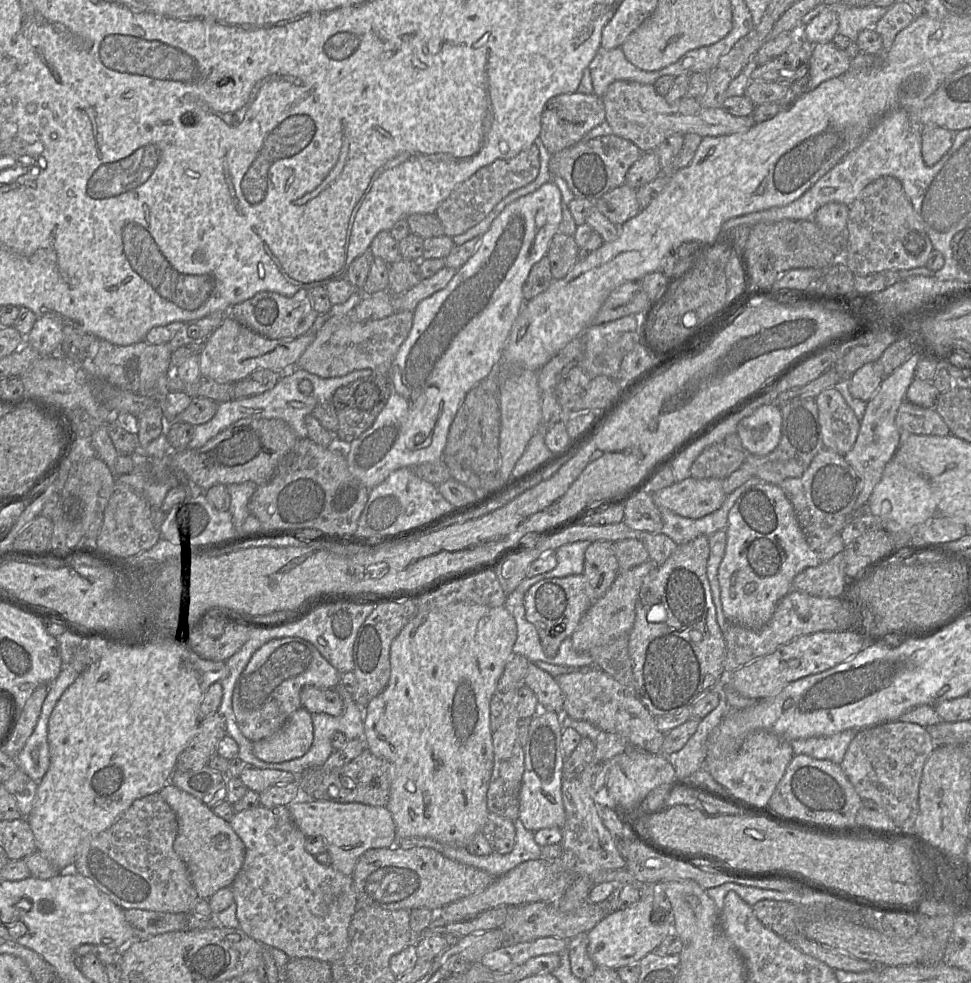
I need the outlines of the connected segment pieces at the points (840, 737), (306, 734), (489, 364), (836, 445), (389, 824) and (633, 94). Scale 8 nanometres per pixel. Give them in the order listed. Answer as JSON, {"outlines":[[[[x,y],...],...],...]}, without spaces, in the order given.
{"outlines":[[[[848,729],[831,736],[796,739],[789,743],[794,755],[806,755],[840,765],[848,746],[860,731],[860,729]]],[[[302,706],[275,734],[253,742],[253,753],[262,761],[281,763],[303,756],[309,750],[312,741],[311,714]]],[[[546,182],[545,184],[543,184],[540,188],[538,188],[537,190],[535,190],[534,192],[527,194],[525,196],[522,196],[520,198],[518,198],[517,200],[515,200],[514,202],[510,203],[508,206],[506,206],[504,208],[504,210],[492,221],[490,228],[488,229],[487,232],[485,232],[482,236],[481,236],[481,242],[477,248],[477,250],[474,252],[474,254],[464,263],[464,265],[462,265],[457,271],[456,274],[454,275],[454,277],[449,281],[449,283],[441,290],[435,292],[434,294],[432,294],[430,297],[425,298],[424,300],[422,300],[421,302],[419,302],[419,304],[416,306],[415,310],[413,311],[413,324],[411,327],[411,330],[407,336],[407,338],[405,339],[405,341],[402,343],[402,345],[399,347],[389,369],[387,372],[387,383],[388,383],[388,388],[389,388],[389,397],[388,400],[384,406],[384,408],[381,410],[381,412],[378,414],[378,416],[376,417],[374,423],[371,425],[371,427],[369,427],[366,431],[364,431],[358,438],[354,439],[352,442],[349,443],[349,445],[344,449],[343,447],[345,446],[340,446],[341,450],[344,450],[344,455],[346,458],[346,462],[347,462],[347,466],[348,469],[350,471],[350,473],[355,476],[357,479],[359,479],[365,486],[368,487],[368,489],[372,489],[373,487],[379,485],[380,483],[382,483],[393,471],[396,471],[400,468],[403,467],[415,467],[417,465],[421,465],[421,464],[425,464],[425,463],[431,463],[431,462],[436,462],[436,461],[441,461],[443,458],[443,454],[444,454],[444,449],[445,449],[445,445],[446,445],[446,441],[447,441],[447,436],[448,436],[448,432],[449,432],[449,428],[451,426],[451,423],[457,413],[457,410],[460,406],[460,404],[462,403],[465,395],[468,393],[469,390],[471,390],[476,384],[478,384],[481,380],[483,380],[484,378],[486,378],[493,366],[495,366],[496,364],[499,364],[499,362],[501,361],[501,357],[502,357],[502,352],[503,352],[503,348],[504,348],[504,344],[505,341],[507,339],[507,336],[509,335],[512,326],[515,322],[515,320],[517,319],[523,305],[525,304],[526,300],[522,294],[522,286],[526,280],[526,278],[529,275],[529,272],[531,270],[531,268],[542,259],[542,257],[544,257],[546,255],[547,249],[548,249],[548,245],[552,239],[552,237],[558,232],[558,227],[559,224],[561,222],[561,217],[562,217],[562,199],[561,199],[561,193],[559,188],[552,182]]],[[[834,387],[823,390],[815,401],[824,448],[845,456],[856,441],[860,421]]],[[[300,797],[288,805],[288,809],[301,832],[306,836],[321,836],[327,844],[331,856],[331,866],[345,875],[352,875],[360,856],[369,849],[389,848],[395,840],[395,823],[386,807],[370,806],[362,803],[339,803]]],[[[615,81],[610,84],[601,97],[605,108],[605,121],[610,125],[612,134],[634,143],[643,153],[654,149],[667,137],[673,134],[686,135],[695,133],[702,138],[707,136],[722,136],[746,132],[756,123],[751,115],[733,116],[723,108],[703,108],[699,98],[684,96],[675,103],[668,103],[664,96],[659,95],[651,84],[640,84],[634,81]]]]}

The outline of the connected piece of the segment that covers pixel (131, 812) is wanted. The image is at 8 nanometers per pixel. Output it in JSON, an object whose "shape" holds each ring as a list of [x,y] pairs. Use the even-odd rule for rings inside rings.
{"shape":[[[157,793],[135,800],[108,829],[86,842],[76,855],[73,869],[91,880],[122,909],[143,909],[156,912],[190,913],[199,900],[193,887],[186,864],[174,851],[173,844],[178,834],[175,812]]]}

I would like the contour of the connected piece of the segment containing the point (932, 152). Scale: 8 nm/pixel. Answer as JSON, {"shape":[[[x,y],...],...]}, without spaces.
{"shape":[[[922,125],[921,153],[927,166],[941,160],[953,144],[954,133],[937,125]]]}

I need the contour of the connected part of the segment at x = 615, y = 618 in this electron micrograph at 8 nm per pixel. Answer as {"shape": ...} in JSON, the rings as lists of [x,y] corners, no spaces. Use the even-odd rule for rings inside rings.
{"shape":[[[648,560],[617,575],[607,592],[593,602],[571,635],[573,647],[577,652],[589,653],[596,646],[606,644],[621,635],[630,634],[635,622],[636,601],[642,584],[655,567],[656,564]]]}

